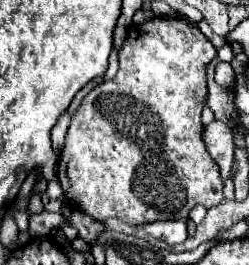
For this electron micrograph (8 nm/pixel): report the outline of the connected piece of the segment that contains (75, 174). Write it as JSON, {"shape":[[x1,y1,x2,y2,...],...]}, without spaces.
{"shape":[[153,18,153,20,147,20,139,26,133,26,129,30,129,34,123,42,123,48,119,52,119,72,115,74,115,78,97,84,83,98,81,106,77,108,77,112,71,118,71,126,67,130,67,136,65,136,65,146,63,146,63,152,59,156,57,178,59,178,65,194,71,200,75,200,85,214,93,216,99,222,105,222,107,218,115,216,127,224,143,226,145,222,157,222,157,220,185,220,195,204,203,204,205,208,211,208,223,200,223,180,219,174,219,166,209,156,209,152,203,144,203,124,201,124,201,110,203,110,205,100,207,100,205,70,207,70,207,64,215,56,217,56,217,48,201,34,201,30,197,30,195,26,191,26,183,20,177,20,177,18]]}

